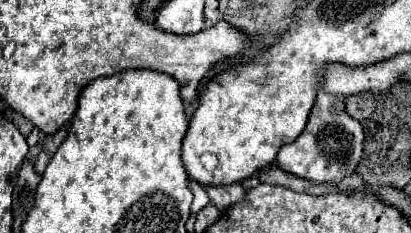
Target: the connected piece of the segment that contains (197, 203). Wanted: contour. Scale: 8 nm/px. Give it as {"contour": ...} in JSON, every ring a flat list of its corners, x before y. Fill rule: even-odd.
{"contour":[[190,179,190,189,192,189,192,193,194,193,194,199,192,199,192,213,198,213,204,205,210,203,210,199,208,199,204,187,202,187,200,183,196,183,194,179]]}

